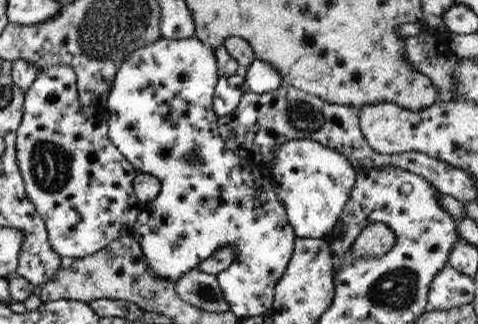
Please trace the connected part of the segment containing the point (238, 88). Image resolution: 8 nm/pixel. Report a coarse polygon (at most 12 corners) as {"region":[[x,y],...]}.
{"region":[[241,72],[220,77],[213,111],[231,113],[249,90]]}

